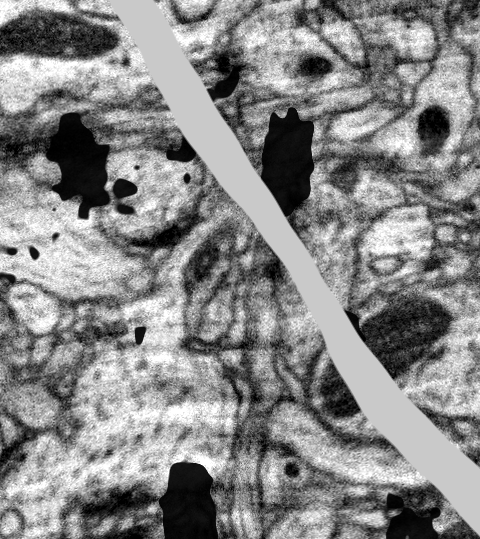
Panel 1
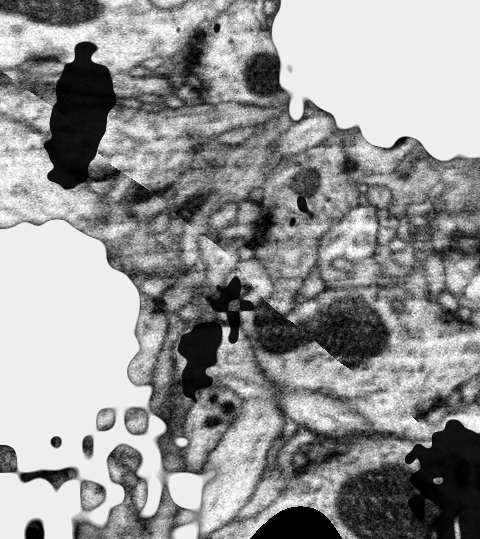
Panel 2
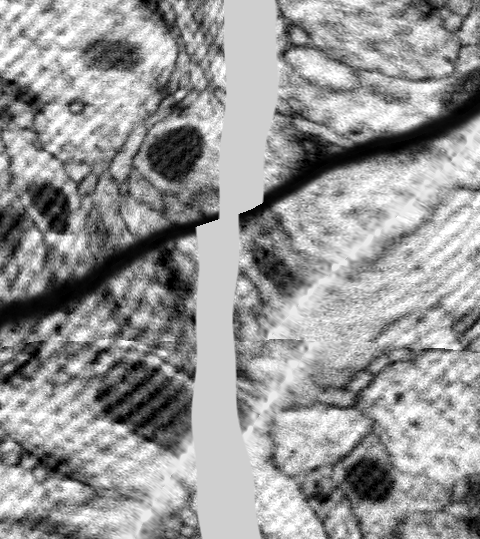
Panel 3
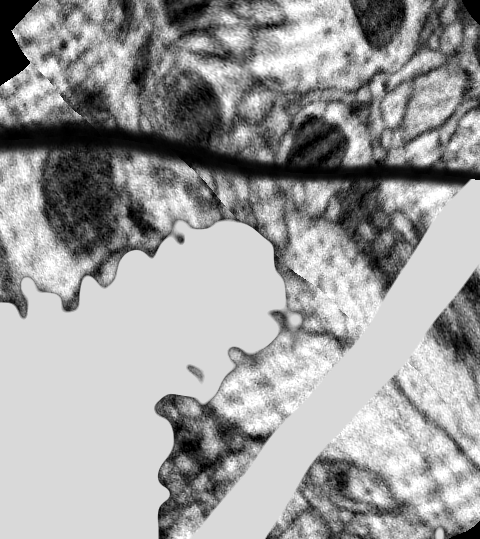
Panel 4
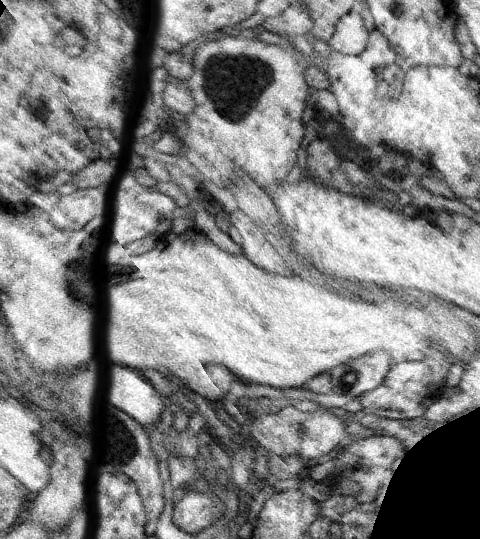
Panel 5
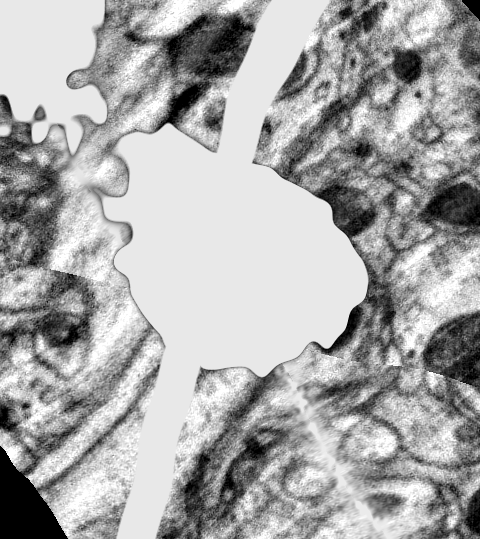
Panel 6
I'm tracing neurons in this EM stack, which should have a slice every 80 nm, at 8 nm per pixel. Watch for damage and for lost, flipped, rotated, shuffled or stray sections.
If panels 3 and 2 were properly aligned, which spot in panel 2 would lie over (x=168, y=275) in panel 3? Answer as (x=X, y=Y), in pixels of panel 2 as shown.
(x=268, y=216)

